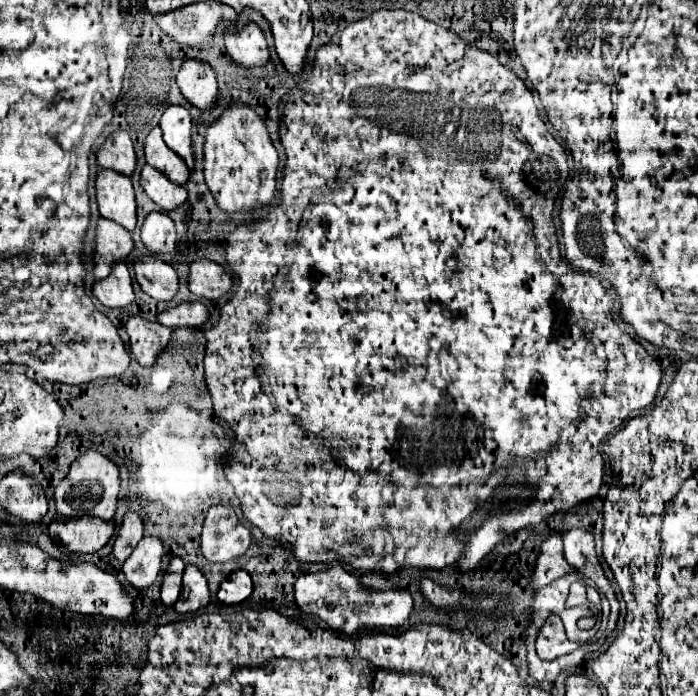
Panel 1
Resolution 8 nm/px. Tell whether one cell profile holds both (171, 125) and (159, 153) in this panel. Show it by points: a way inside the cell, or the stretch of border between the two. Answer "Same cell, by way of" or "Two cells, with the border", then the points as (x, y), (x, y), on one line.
Two cells, with the border (159, 126), (163, 133), (165, 144), (174, 153), (177, 153), (177, 156), (180, 156), (181, 160), (184, 160), (191, 170)

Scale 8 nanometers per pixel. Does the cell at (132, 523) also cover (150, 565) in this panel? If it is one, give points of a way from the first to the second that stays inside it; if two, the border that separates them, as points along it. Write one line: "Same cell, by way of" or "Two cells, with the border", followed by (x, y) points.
Two cells, with the border (119, 565), (124, 564), (124, 561), (128, 560), (136, 545), (139, 545), (139, 542), (145, 536)

